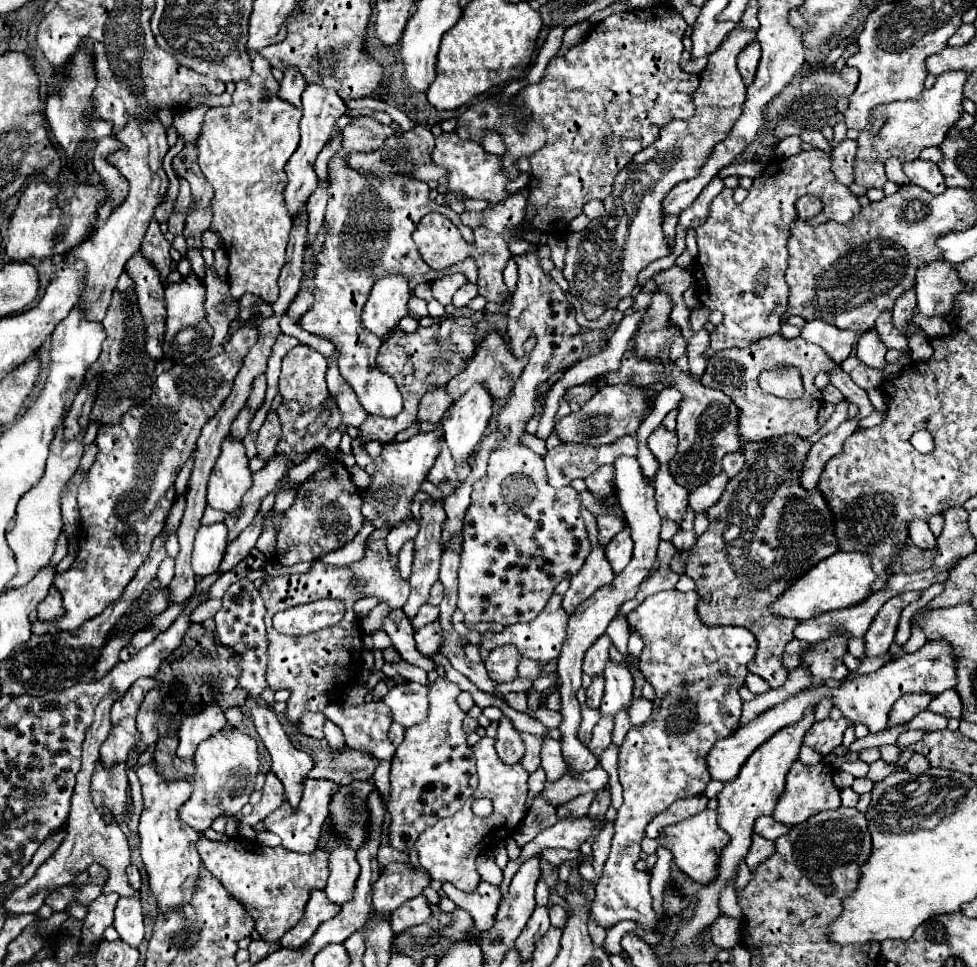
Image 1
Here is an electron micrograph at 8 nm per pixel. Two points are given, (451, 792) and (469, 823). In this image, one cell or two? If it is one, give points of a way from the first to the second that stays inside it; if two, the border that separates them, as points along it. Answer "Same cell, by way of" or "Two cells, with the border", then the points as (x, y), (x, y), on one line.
Two cells, with the border (427, 829), (434, 826), (439, 820), (448, 818), (455, 814), (455, 812), (458, 812), (463, 807), (463, 804), (475, 793), (478, 786), (476, 761)

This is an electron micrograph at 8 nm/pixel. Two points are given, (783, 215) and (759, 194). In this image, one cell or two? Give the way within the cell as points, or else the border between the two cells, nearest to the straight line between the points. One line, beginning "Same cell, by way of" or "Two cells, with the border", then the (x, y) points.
Same cell, by way of (782, 223), (762, 203)

